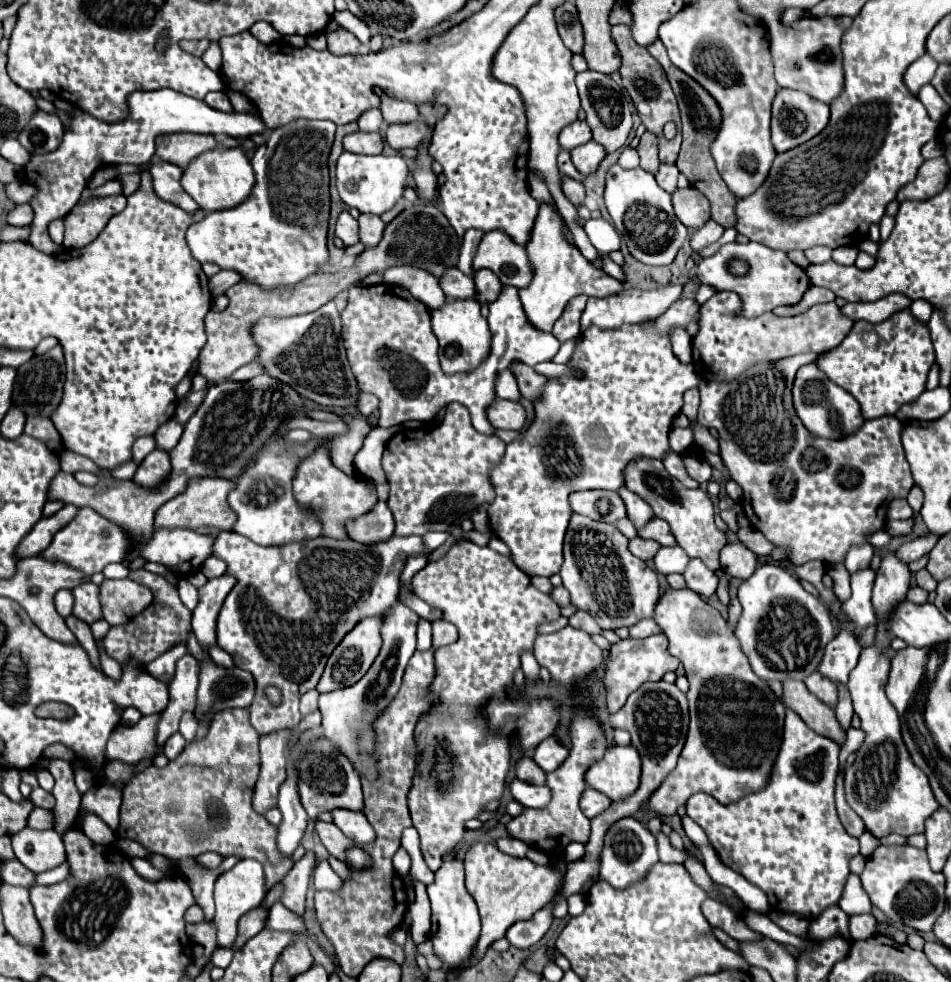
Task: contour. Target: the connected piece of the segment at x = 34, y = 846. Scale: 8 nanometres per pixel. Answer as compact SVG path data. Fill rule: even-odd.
M24 829L18 835L14 835L12 847L14 853L18 855L18 861L22 861L22 865L32 869L34 873L54 869L62 861L66 861L64 843L54 829L48 831Z

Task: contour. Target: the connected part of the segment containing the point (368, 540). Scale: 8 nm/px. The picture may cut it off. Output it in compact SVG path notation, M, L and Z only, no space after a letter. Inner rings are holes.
M378 501L370 513L350 521L346 525L346 531L354 541L360 541L364 545L388 541L388 537L392 537L394 533L394 519L386 503Z

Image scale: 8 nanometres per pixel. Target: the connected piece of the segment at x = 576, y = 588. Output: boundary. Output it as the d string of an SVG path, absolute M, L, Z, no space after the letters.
M572 513L564 537L564 565L560 569L564 587L570 591L572 605L596 615L604 629L632 627L652 617L660 599L656 573L628 551L628 539L614 525L592 521Z

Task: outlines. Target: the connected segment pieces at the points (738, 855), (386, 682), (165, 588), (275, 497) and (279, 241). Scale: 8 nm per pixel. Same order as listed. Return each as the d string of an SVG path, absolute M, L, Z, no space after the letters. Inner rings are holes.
M786 709L782 747L774 763L770 783L762 791L750 793L728 805L710 801L708 793L696 793L686 803L688 817L704 829L720 861L744 875L744 879L748 879L752 885L760 887L768 895L772 911L814 919L840 901L844 883L850 875L850 859L859 854L860 847L858 839L846 833L834 805L838 753L838 743L814 733L808 725L804 725L800 715L796 715L792 709Z
M396 603L384 613L384 627L382 627L382 639L384 645L380 649L380 655L368 669L368 673L354 683L352 687L344 687L342 691L330 691L320 695L318 707L322 713L322 735L332 741L332 745L354 765L354 769L366 777L368 781L378 779L378 755L376 755L376 731L374 723L382 715L382 711L392 703L396 697L404 669L416 651L416 623L418 615L410 611L406 605Z
M146 569L130 571L128 577L136 583L142 583L148 589L152 589L154 591L154 601L144 613L134 617L130 623L110 627L106 637L100 641L100 647L104 649L104 653L108 657L116 659L120 665L128 665L130 661L138 661L140 665L148 665L150 661L160 657L164 651L168 651L168 649L172 649L180 643L188 643L188 637L192 633L192 625L190 625L192 611L188 611L188 607L180 601L176 585L168 583L166 577L150 573Z
M282 431L270 439L270 443L260 451L260 459L248 465L248 469L238 479L236 489L232 489L228 495L228 503L238 515L238 521L234 525L236 533L242 533L250 541L268 547L302 543L308 539L316 539L320 535L322 527L316 521L316 517L300 509L292 495L292 473L298 465L296 459L300 461L304 455L310 455L320 441L324 439L310 439L304 445L286 449L282 445Z
M298 119L298 121L292 121L288 125L282 125L282 127L276 127L272 129L268 135L266 135L266 143L260 145L252 157L252 167L254 167L254 175L256 175L256 185L254 185L254 191L252 195L238 207L234 209L224 209L224 211L216 211L216 213L208 213L200 223L194 223L188 227L186 231L186 241L188 241L188 247L192 251L192 257L198 259L200 263L214 263L218 265L220 269L230 269L230 271L236 271L242 281L248 281L248 283L256 283L268 291L276 289L276 287L290 287L290 285L296 285L300 283L300 279L306 279L308 275L314 275L314 273L320 273L328 267L328 259L330 259L330 253L328 253L328 219L330 219L330 175L328 175L328 155L330 155L330 147L332 147L332 141L334 141L334 131L336 131L336 125L332 121L310 121L310 119Z

